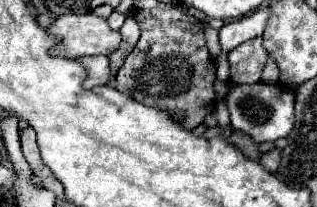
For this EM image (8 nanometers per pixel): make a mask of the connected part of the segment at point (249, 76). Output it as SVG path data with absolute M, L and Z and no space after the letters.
M249 39L229 51L229 67L231 79L229 83L257 83L261 79L261 71L267 59L267 51L263 49L263 39Z

